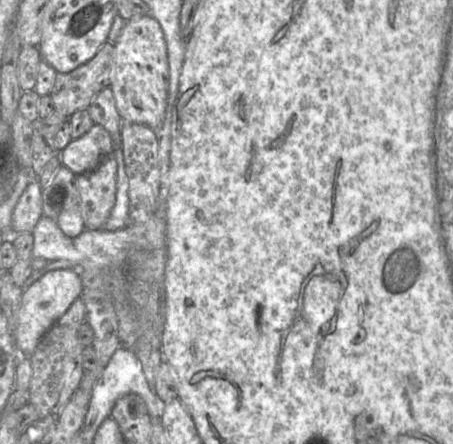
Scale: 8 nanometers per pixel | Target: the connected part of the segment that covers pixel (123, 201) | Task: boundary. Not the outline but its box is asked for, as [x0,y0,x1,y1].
[103,155,129,231]

